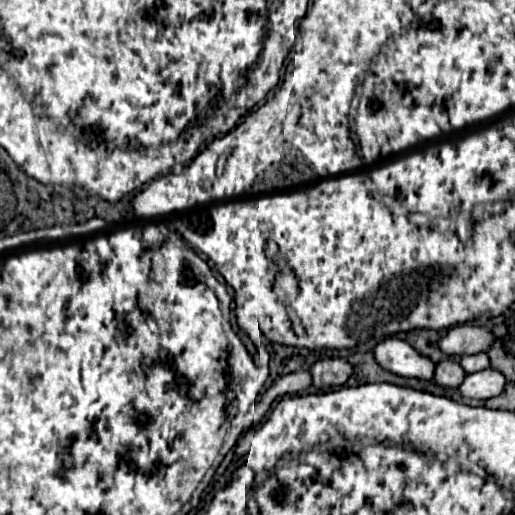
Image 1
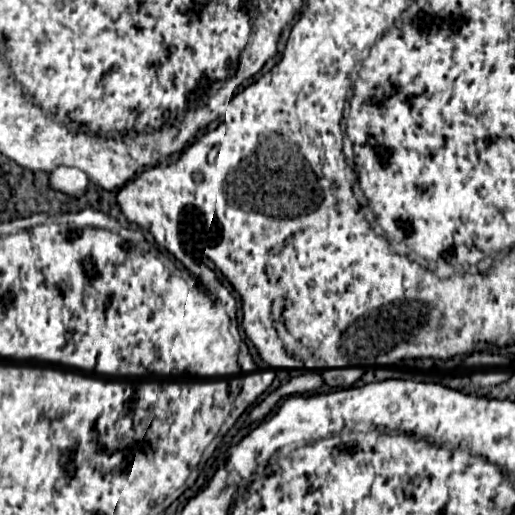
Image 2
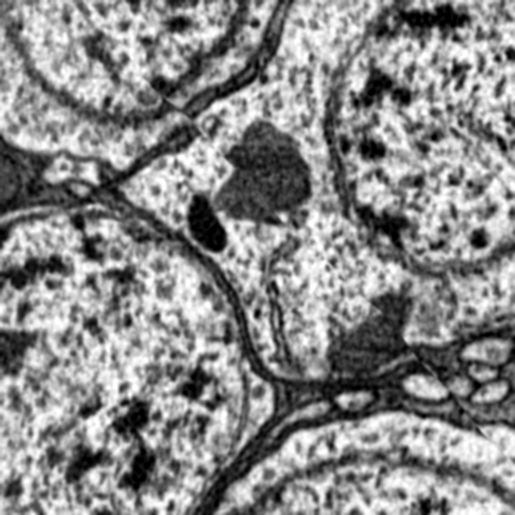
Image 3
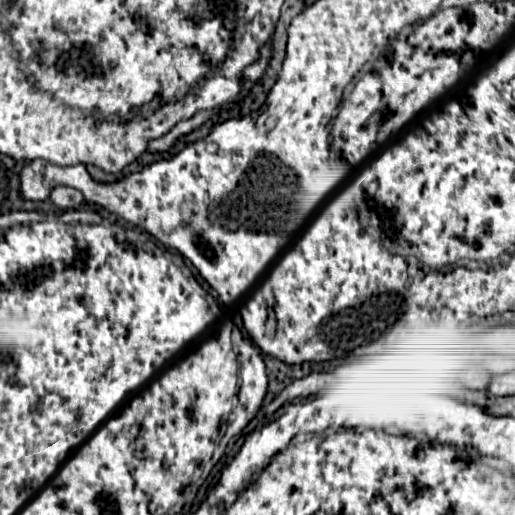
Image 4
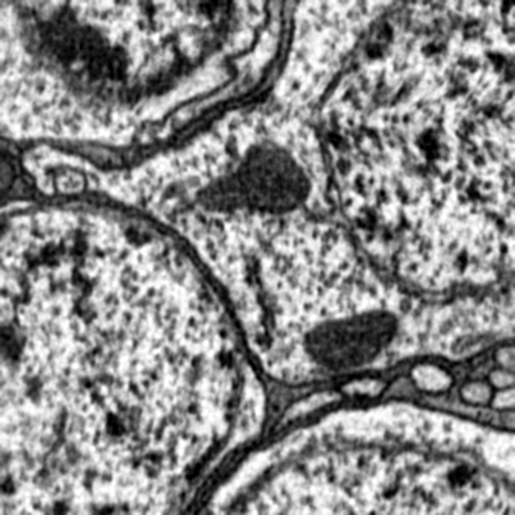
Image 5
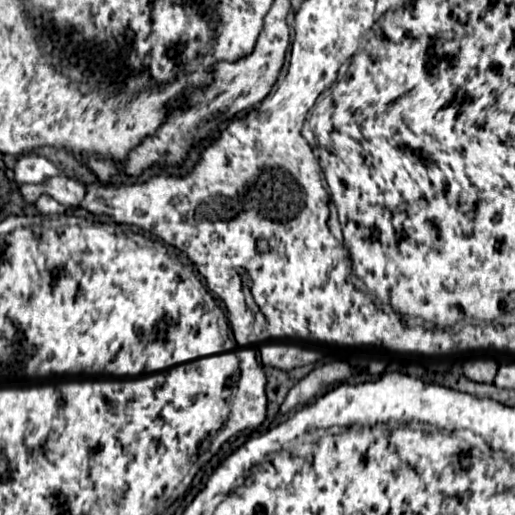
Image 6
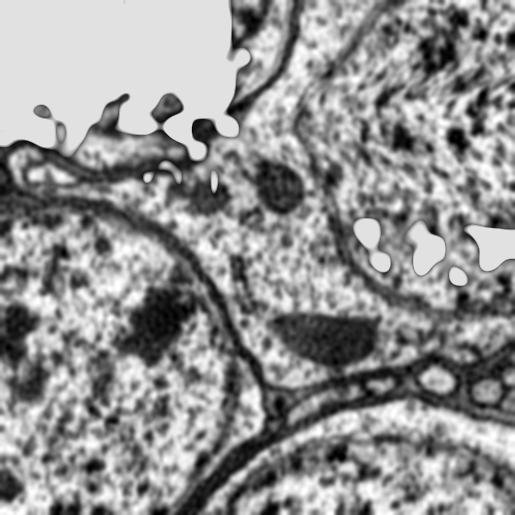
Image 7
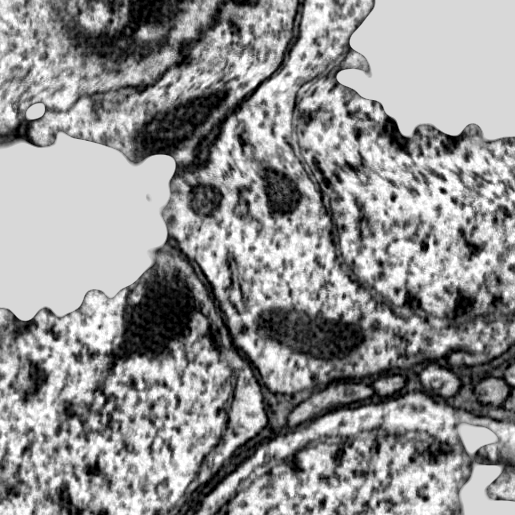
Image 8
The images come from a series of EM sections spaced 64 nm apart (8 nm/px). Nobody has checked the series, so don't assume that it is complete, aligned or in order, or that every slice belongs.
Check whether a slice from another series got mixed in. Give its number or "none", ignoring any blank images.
none

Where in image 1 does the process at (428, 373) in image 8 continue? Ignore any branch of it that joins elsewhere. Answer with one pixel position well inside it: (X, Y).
(397, 356)

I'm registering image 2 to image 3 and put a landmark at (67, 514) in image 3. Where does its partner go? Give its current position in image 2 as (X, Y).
(58, 509)

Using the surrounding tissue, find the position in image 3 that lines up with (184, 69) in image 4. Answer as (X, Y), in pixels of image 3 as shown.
(181, 46)

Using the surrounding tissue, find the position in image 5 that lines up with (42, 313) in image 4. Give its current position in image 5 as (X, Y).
(43, 295)

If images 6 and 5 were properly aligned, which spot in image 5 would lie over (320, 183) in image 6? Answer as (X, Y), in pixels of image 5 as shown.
(320, 174)

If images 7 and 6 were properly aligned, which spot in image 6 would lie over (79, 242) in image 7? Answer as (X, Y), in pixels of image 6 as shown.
(80, 259)

